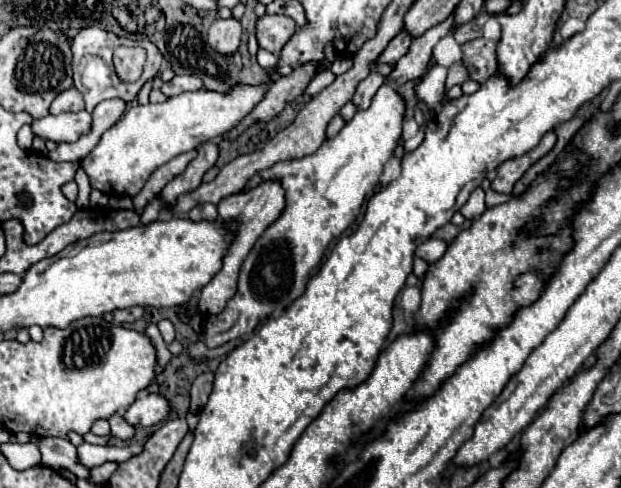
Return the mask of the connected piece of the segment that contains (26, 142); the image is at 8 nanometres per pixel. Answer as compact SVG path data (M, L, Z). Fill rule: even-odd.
M24 125L24 127L18 131L16 139L18 139L18 145L20 145L24 151L28 151L28 149L32 147L32 139L34 139L34 135L32 135L30 127L28 127L28 125Z

